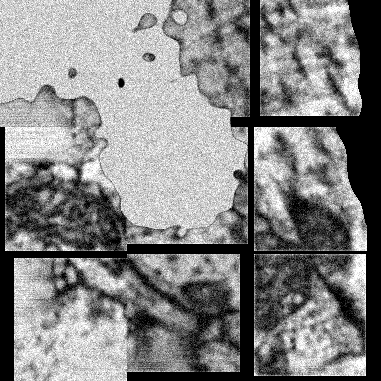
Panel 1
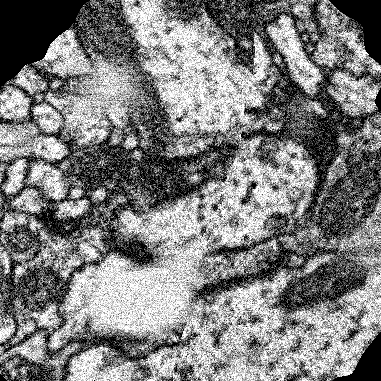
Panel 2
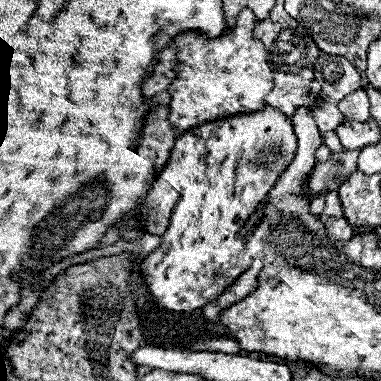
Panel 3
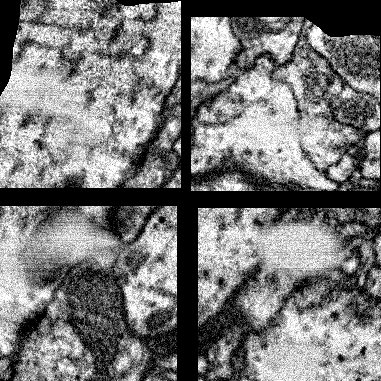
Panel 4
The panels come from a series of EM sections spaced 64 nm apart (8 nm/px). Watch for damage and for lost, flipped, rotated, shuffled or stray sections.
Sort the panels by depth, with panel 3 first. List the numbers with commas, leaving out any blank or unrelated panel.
3, 2, 4, 1

